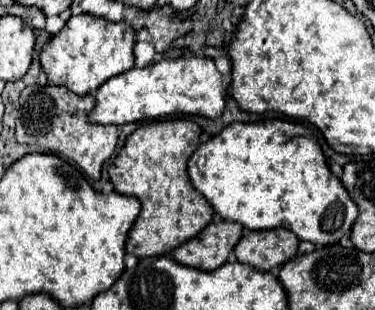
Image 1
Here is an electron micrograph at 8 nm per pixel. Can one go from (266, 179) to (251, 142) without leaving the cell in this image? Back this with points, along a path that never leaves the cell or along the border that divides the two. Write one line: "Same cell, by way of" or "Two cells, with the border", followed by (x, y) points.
Same cell, by way of (264, 160)

